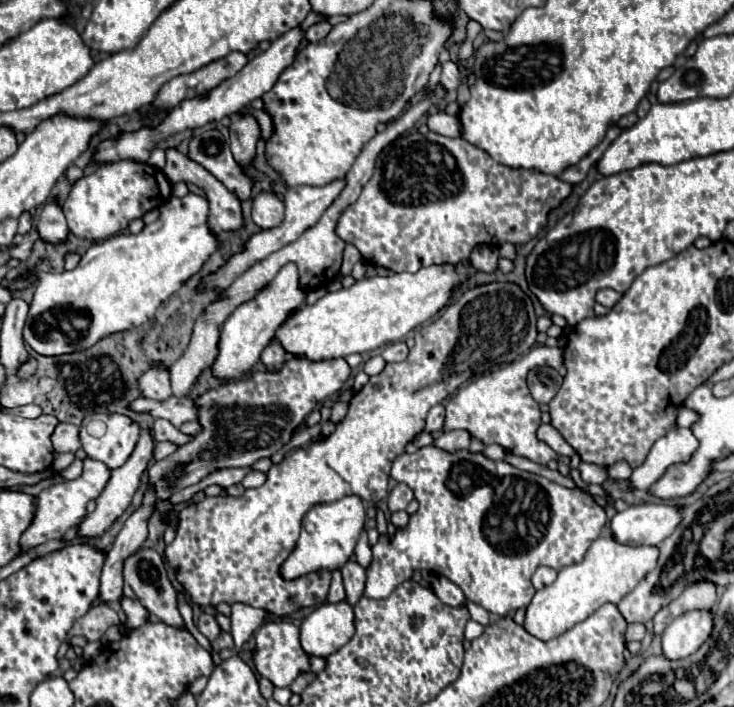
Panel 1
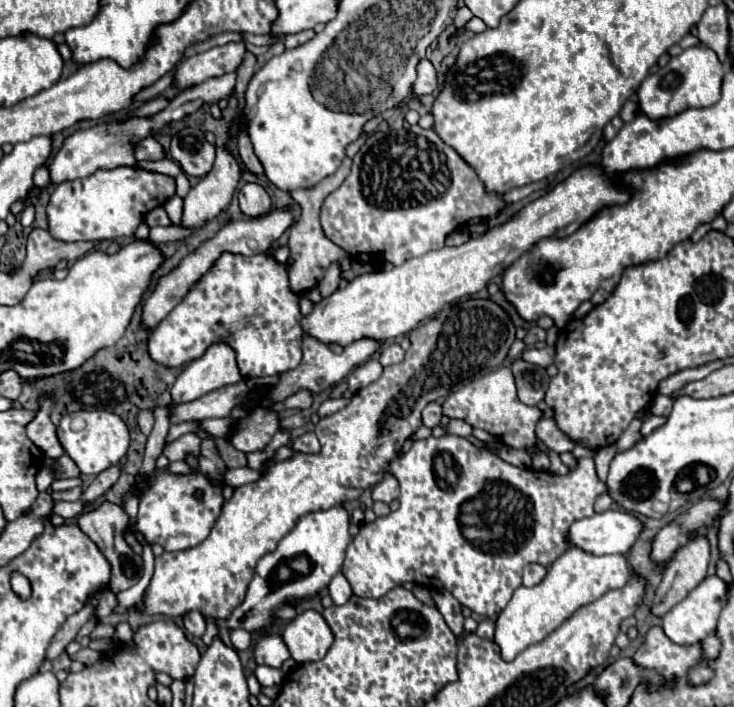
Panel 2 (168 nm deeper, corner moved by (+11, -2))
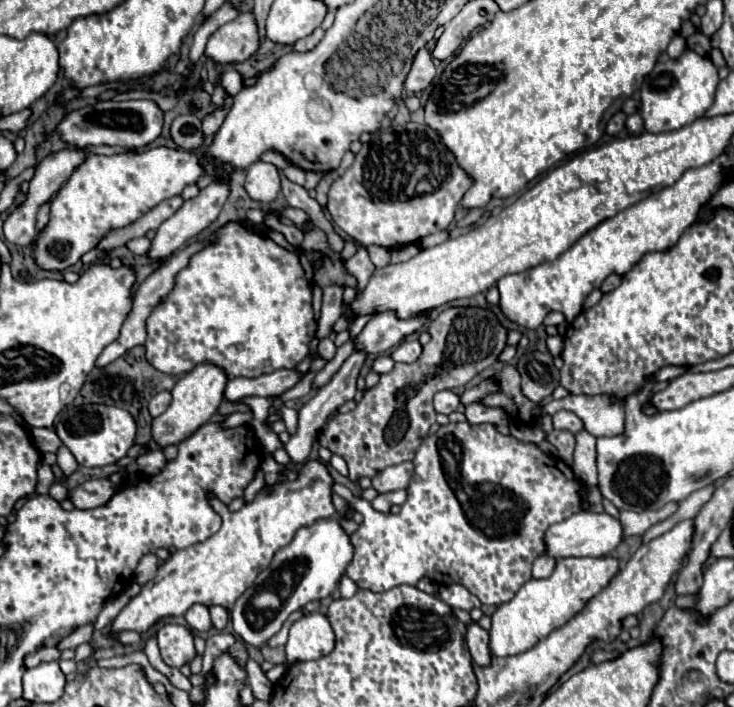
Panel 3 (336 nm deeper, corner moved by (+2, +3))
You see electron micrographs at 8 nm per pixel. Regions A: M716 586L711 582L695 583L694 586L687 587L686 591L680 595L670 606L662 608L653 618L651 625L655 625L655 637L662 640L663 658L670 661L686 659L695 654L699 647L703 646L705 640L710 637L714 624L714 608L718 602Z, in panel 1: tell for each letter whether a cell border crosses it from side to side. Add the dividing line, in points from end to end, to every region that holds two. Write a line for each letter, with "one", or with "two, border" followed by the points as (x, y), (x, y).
A: two, border (712, 611), (704, 609), (689, 610), (675, 618), (662, 631), (659, 637)

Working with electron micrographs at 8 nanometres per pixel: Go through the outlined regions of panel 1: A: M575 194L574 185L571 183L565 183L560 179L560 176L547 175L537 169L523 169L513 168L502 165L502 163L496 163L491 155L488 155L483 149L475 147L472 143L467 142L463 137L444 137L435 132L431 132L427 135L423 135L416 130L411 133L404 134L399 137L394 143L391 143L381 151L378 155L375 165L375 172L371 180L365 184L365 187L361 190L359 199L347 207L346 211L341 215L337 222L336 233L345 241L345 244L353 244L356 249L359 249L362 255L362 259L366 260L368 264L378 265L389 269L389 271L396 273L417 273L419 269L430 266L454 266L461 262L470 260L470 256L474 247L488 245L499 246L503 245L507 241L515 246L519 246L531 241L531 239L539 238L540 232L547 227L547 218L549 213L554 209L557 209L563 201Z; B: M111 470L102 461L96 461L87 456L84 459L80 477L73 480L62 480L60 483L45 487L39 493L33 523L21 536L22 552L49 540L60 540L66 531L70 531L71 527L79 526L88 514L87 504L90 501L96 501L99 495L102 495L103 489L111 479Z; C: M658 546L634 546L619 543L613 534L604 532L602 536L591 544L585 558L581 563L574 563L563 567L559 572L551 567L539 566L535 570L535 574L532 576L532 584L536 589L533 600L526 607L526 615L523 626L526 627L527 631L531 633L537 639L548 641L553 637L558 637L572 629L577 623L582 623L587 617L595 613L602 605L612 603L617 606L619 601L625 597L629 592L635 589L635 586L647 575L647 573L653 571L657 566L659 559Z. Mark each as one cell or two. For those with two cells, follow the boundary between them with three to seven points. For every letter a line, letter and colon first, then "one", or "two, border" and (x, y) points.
A: one
B: one
C: two, border (558, 572), (552, 582), (536, 591)

